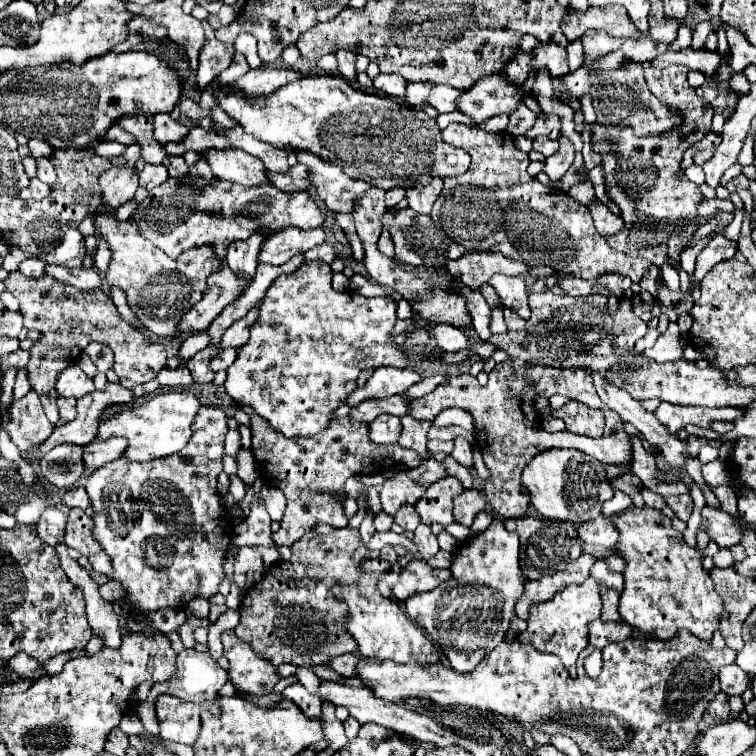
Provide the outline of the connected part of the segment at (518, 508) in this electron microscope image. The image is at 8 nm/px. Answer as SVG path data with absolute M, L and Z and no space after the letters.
M507 359L495 365L489 373L489 383L481 387L473 375L449 377L435 391L423 395L421 399L411 399L409 415L415 419L435 419L439 411L447 407L461 407L473 415L477 445L483 453L485 465L491 477L485 481L483 495L489 507L503 519L517 519L527 513L529 499L527 491L519 487L519 475L525 463L539 451L552 448L571 448L595 457L601 465L631 467L633 445L631 437L623 431L623 423L615 411L607 411L607 433L599 439L590 439L571 432L549 433L541 427L541 415L537 411L537 397L553 397L562 394L569 399L579 399L591 407L607 409L599 399L593 379L579 369L559 369L542 365L531 365L519 359Z

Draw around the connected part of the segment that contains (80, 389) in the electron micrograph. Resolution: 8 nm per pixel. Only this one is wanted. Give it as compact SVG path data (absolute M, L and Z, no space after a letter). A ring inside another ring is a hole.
M75 363L71 367L67 367L57 379L57 393L63 397L79 399L85 393L91 393L93 389L95 389L93 381Z

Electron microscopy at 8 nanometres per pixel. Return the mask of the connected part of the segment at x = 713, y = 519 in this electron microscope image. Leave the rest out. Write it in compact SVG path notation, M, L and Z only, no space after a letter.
M703 507L701 521L705 523L705 533L709 533L709 537L721 549L723 547L731 547L731 545L735 545L735 543L741 541L741 529L739 529L739 525L735 525L733 519L731 519L731 515L727 515L725 511Z

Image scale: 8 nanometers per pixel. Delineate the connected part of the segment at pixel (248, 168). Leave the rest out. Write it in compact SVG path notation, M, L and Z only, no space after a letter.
M207 149L203 151L203 157L215 177L227 179L231 183L241 183L245 187L253 187L259 183L267 183L265 167L255 159L253 155L247 155L239 149Z

